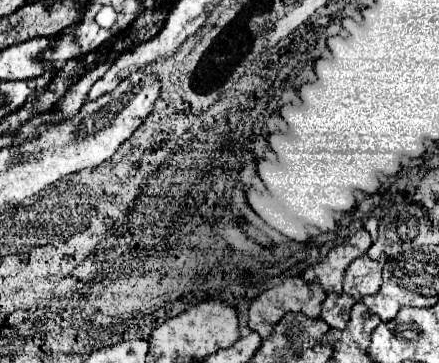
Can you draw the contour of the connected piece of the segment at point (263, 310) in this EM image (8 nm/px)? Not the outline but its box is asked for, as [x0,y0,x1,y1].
[247,277,325,339]

